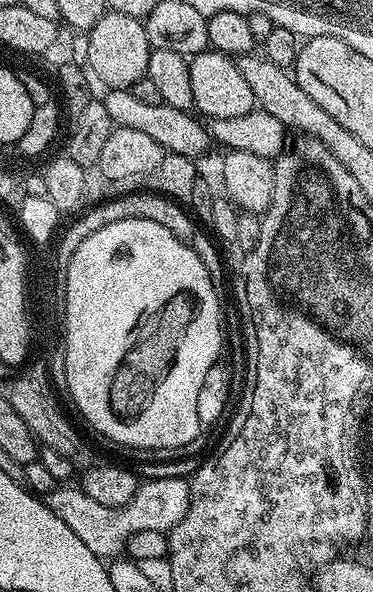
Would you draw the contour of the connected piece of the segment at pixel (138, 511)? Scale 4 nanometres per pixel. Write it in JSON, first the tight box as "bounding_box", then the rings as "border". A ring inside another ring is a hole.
{"bounding_box":[44,477,190,560],"border":[[[184,477],[163,478],[142,481],[136,490],[136,494],[121,507],[104,506],[101,502],[96,502],[89,494],[83,491],[79,486],[66,485],[59,486],[54,491],[49,492],[44,497],[44,502],[57,518],[63,519],[68,527],[83,542],[83,546],[91,553],[95,554],[102,560],[111,560],[124,553],[126,543],[129,541],[131,534],[137,534],[144,530],[159,530],[168,533],[175,525],[187,514],[190,506],[190,483]]]}

